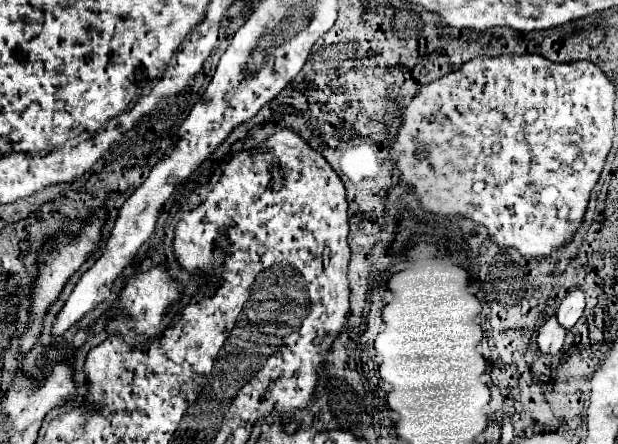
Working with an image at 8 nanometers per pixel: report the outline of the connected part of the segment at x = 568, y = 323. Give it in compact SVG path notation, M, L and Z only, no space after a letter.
M574 287L566 295L566 299L562 301L562 305L558 307L558 313L556 313L558 323L568 331L568 329L572 329L578 323L582 311L584 311L584 293L578 287Z

